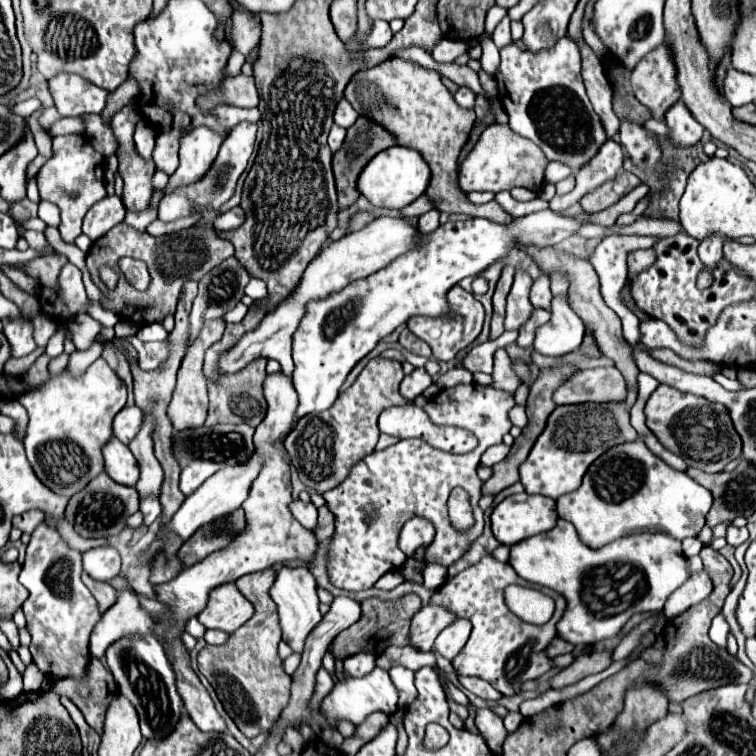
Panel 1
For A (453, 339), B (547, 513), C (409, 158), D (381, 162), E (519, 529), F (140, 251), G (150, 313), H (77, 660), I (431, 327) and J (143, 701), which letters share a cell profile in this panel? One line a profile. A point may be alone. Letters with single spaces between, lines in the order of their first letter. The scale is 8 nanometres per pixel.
A I
B E
C D
F G
H
J

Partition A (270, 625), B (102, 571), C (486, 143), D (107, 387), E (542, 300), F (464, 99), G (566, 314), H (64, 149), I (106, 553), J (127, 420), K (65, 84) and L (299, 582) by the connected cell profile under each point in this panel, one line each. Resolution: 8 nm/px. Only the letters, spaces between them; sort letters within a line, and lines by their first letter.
A
B I
C
D
E
F
G
H
J
K
L

